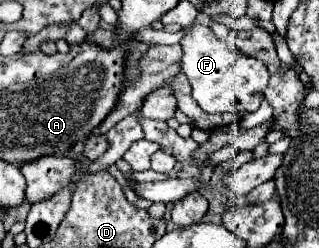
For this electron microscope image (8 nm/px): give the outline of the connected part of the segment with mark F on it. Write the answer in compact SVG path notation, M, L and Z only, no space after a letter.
M200 19L190 25L190 31L180 45L184 49L182 71L190 79L192 97L206 113L254 113L260 107L268 85L268 69L260 59L248 57L234 45L218 41L210 27Z

